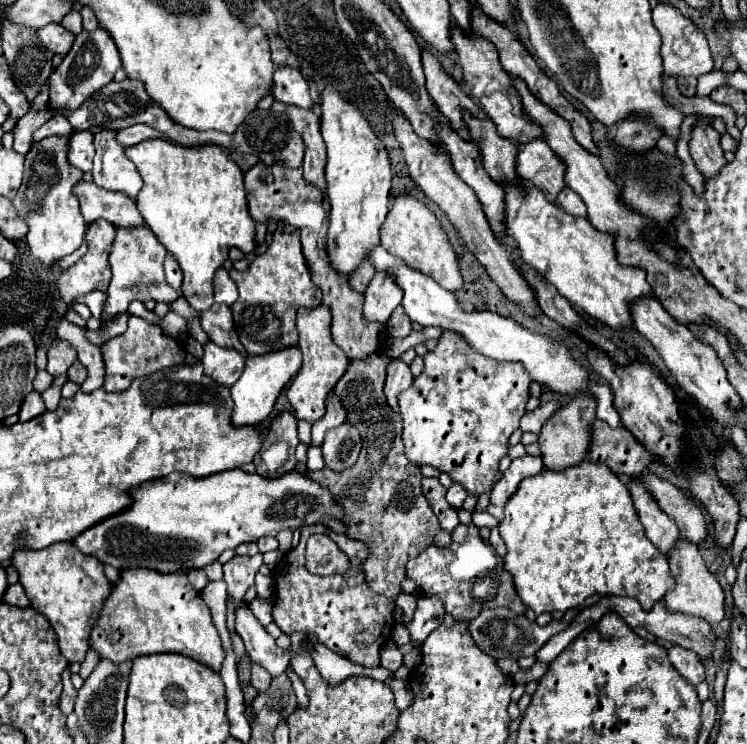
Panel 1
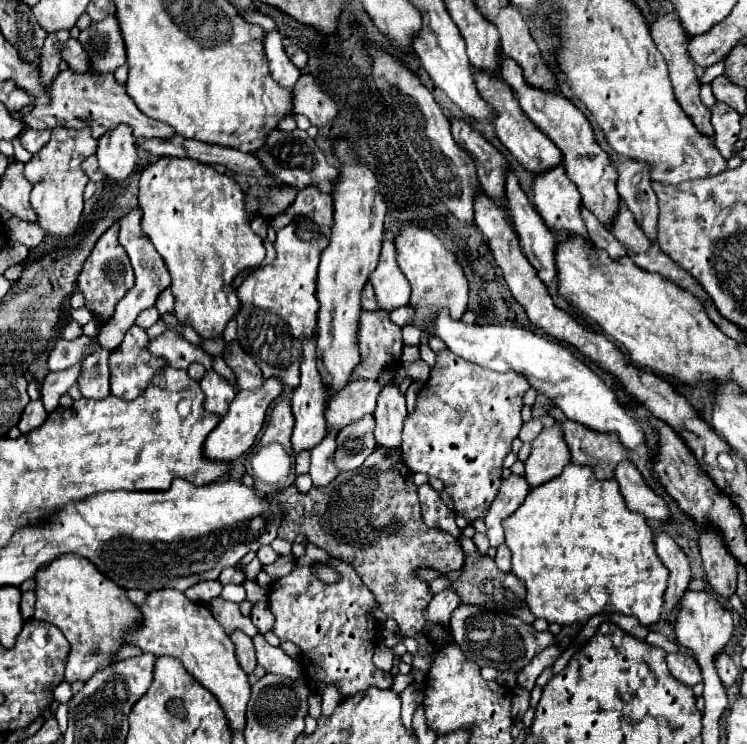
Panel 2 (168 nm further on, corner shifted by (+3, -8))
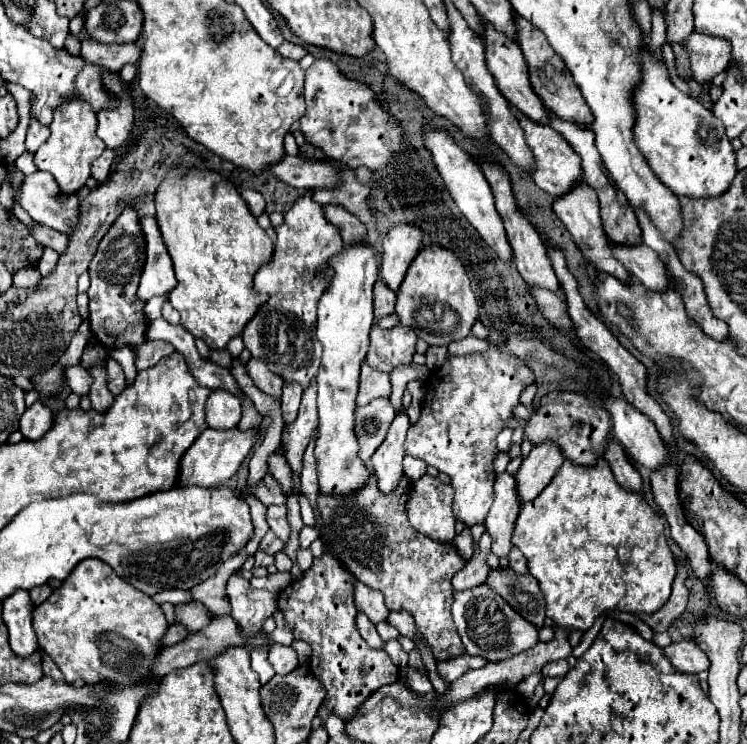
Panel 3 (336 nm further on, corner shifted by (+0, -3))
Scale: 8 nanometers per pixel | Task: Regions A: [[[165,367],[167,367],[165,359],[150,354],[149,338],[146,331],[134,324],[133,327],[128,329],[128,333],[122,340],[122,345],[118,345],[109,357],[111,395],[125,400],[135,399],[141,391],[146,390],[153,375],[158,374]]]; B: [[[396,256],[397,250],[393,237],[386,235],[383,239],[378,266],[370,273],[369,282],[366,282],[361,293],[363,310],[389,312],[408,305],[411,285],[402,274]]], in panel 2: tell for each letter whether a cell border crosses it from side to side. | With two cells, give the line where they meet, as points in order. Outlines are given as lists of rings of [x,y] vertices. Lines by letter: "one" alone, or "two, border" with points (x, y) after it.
A: one
B: two, border (369, 281), (373, 288), (375, 299), (381, 309)

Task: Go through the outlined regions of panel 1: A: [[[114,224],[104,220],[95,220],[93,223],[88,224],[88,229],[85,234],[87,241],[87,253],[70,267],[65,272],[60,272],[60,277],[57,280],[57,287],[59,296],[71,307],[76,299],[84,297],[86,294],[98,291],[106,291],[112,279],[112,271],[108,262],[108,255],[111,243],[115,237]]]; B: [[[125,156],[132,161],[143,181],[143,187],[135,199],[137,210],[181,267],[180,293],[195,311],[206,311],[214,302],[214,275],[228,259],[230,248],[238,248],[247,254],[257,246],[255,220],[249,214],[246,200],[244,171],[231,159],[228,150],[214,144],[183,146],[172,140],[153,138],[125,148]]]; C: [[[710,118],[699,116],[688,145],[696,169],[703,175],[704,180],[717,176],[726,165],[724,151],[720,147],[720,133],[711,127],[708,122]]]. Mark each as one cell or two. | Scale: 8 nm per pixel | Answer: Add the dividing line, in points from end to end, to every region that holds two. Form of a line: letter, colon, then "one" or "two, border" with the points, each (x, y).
A: one
B: one
C: one

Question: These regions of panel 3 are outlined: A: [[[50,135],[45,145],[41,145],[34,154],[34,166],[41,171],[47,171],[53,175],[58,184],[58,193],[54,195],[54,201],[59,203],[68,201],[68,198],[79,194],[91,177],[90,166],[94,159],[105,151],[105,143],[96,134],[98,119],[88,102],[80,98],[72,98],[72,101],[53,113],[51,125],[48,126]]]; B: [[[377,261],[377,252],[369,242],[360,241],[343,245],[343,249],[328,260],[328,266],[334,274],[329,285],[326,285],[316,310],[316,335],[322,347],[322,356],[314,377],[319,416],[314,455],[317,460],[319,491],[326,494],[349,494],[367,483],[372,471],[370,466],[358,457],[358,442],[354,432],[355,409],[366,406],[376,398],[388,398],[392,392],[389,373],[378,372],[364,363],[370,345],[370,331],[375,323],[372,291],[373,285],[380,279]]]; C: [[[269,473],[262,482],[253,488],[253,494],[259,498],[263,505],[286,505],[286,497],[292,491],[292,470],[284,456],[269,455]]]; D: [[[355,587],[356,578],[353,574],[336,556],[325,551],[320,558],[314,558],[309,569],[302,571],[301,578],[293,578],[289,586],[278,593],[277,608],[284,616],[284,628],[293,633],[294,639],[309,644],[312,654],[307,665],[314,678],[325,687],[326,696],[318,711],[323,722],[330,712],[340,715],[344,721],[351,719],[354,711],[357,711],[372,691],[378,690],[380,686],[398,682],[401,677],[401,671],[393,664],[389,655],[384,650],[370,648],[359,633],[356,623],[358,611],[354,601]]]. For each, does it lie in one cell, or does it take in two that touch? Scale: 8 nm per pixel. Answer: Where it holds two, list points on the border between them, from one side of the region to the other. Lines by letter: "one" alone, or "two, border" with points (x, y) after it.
A: one
B: two, border (364, 363), (359, 368), (357, 393), (355, 396), (357, 407)
C: two, border (269, 472), (280, 483), (280, 487), (287, 495)
D: one

